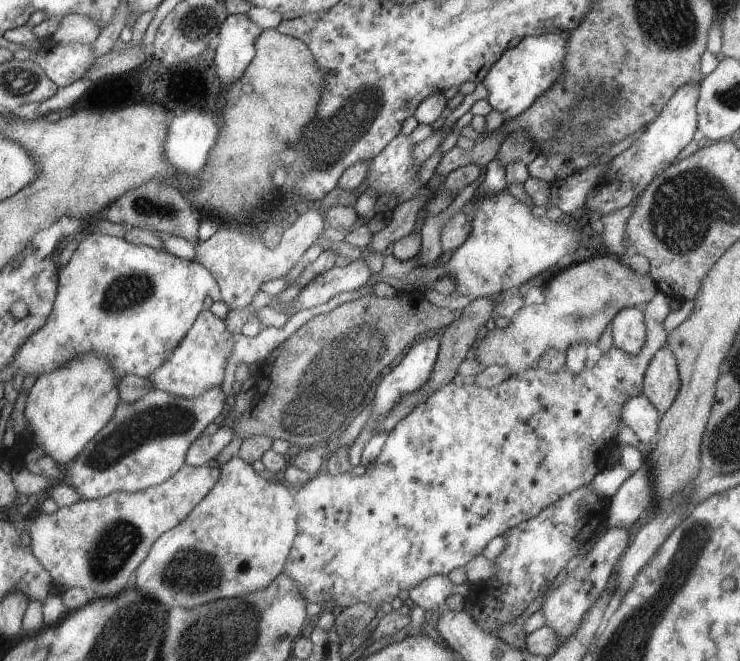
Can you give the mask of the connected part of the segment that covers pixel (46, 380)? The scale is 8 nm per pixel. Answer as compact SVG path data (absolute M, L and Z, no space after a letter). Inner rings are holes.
M84 354L70 362L64 362L64 366L54 368L48 374L38 376L30 391L26 394L25 422L32 428L34 442L42 448L43 452L51 456L62 468L78 457L83 449L98 436L108 422L115 417L116 406L121 402L118 384L121 379L114 374L108 360L100 354Z

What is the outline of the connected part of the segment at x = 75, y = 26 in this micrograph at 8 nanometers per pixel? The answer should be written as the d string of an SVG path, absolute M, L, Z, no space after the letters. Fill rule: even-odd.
M69 14L64 17L60 28L50 37L53 44L92 44L101 33L103 24L97 23L88 16Z

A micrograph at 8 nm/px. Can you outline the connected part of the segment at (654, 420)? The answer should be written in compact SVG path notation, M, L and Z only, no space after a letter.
M644 395L630 398L624 404L623 421L640 442L653 446L656 442L661 415Z

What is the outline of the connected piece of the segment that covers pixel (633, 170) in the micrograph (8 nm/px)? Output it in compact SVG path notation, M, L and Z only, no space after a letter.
M688 84L680 88L659 116L648 124L648 128L632 142L632 146L609 161L608 168L598 176L596 186L586 195L585 210L590 210L593 215L595 212L607 215L628 206L655 180L656 176L676 160L676 156L680 154L684 146L690 144L696 132L698 86L700 84Z

